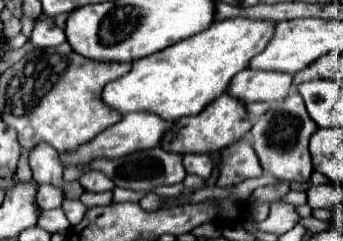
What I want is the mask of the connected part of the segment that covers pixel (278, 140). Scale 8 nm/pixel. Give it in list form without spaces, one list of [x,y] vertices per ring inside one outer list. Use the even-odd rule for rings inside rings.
[[[292,91],[286,99],[270,103],[270,109],[256,119],[250,129],[252,147],[260,159],[264,171],[272,173],[280,181],[308,181],[312,175],[312,159],[308,151],[308,141],[316,133],[316,125],[306,111],[304,99],[300,93]]]

